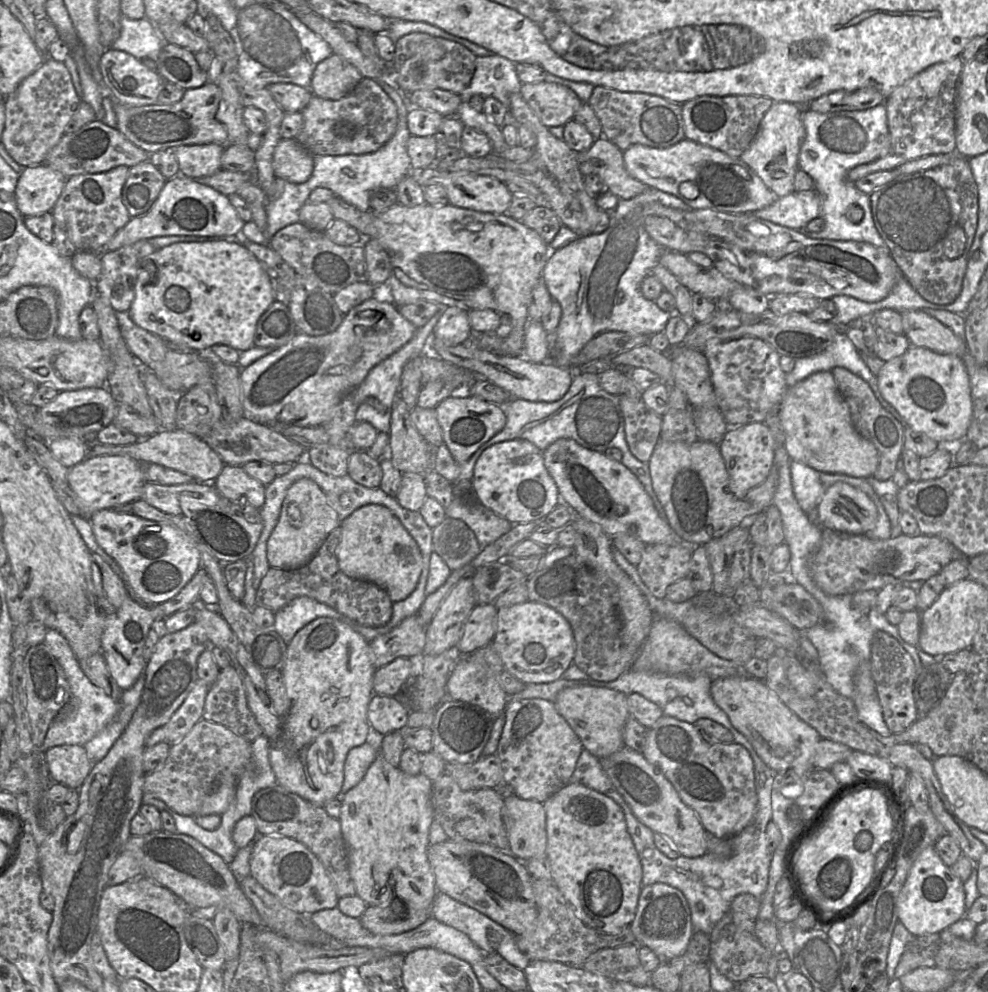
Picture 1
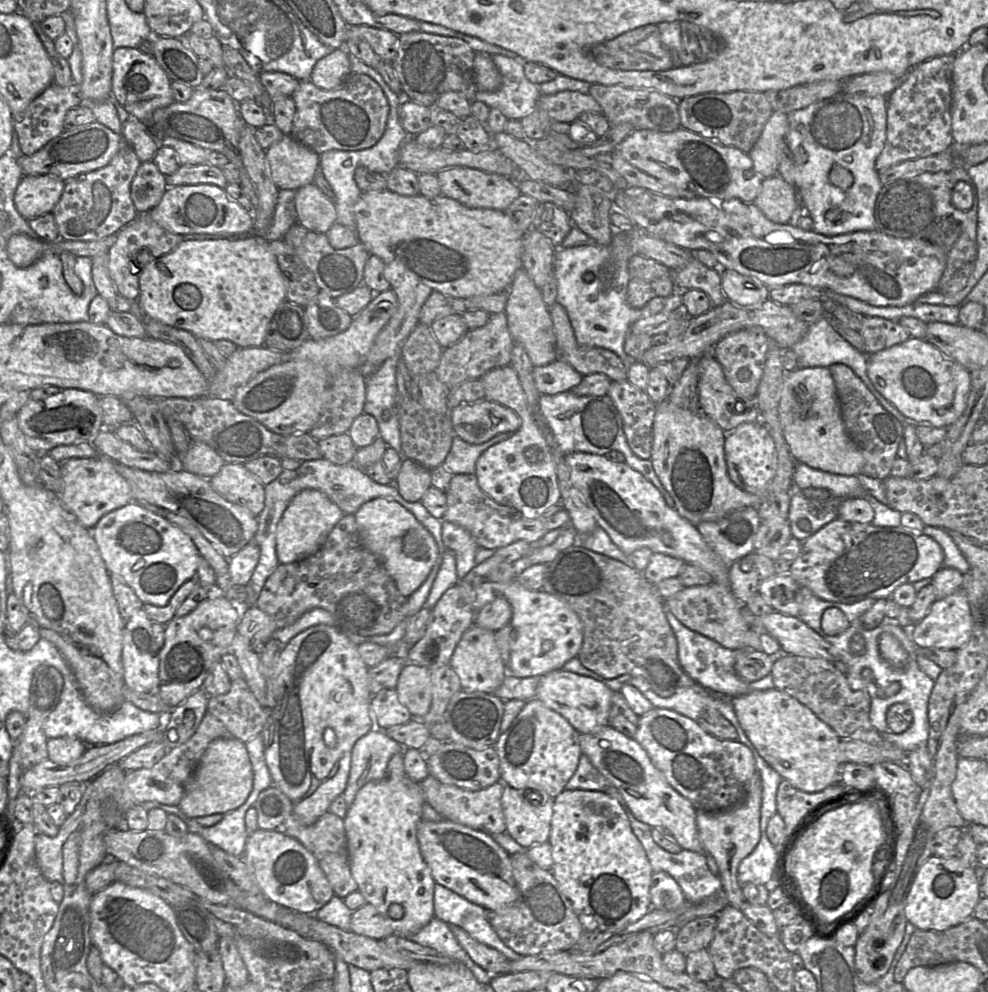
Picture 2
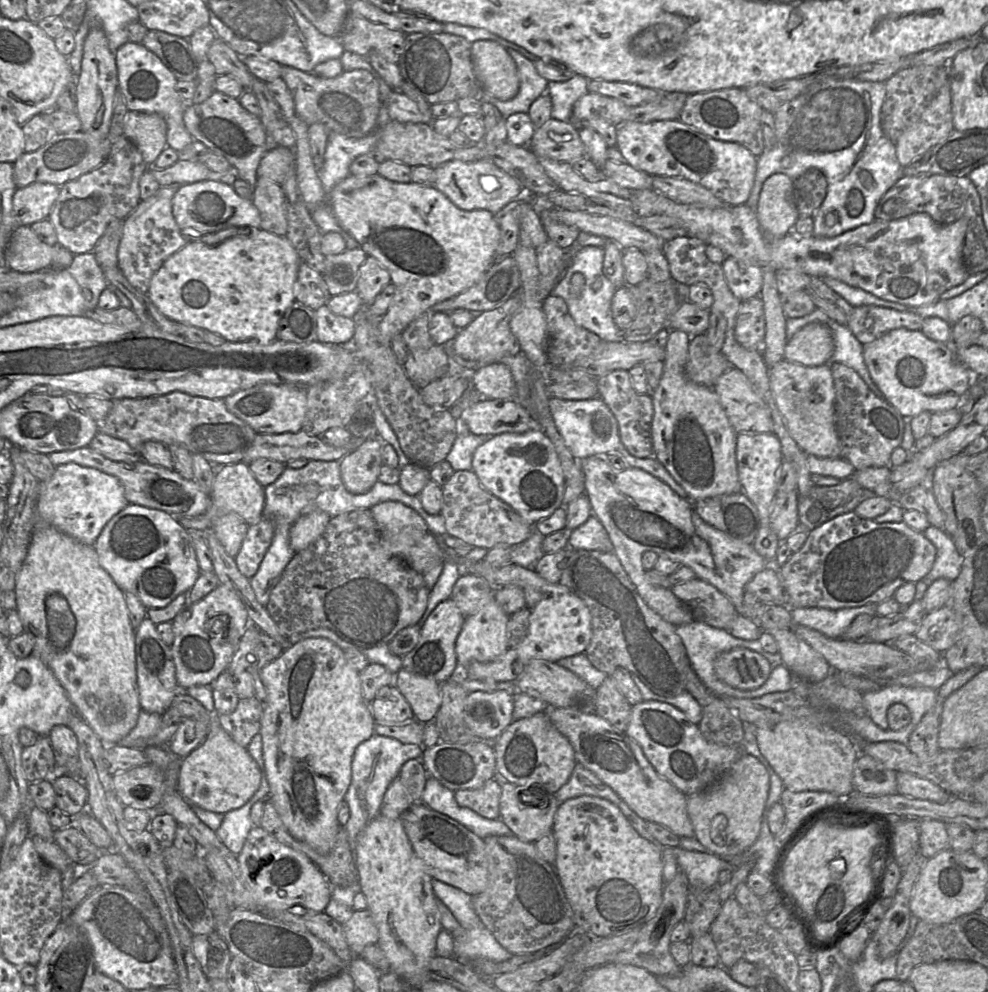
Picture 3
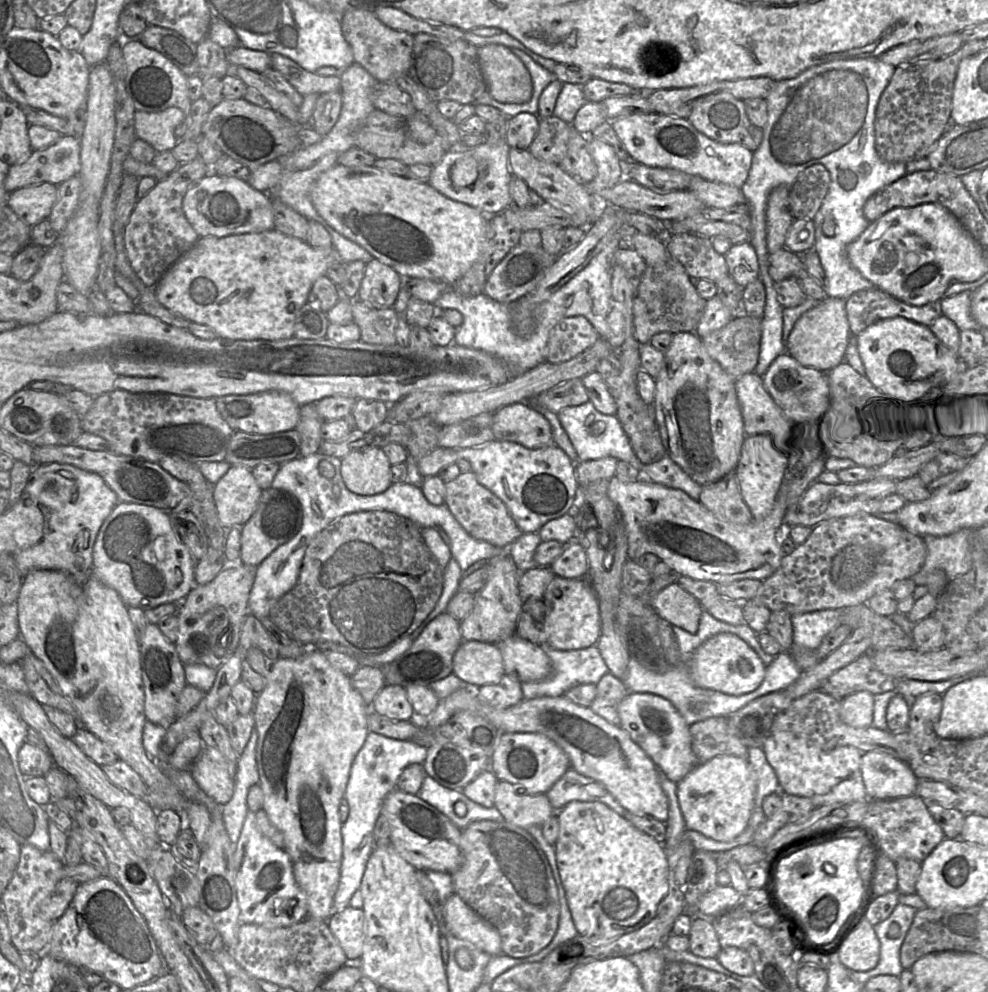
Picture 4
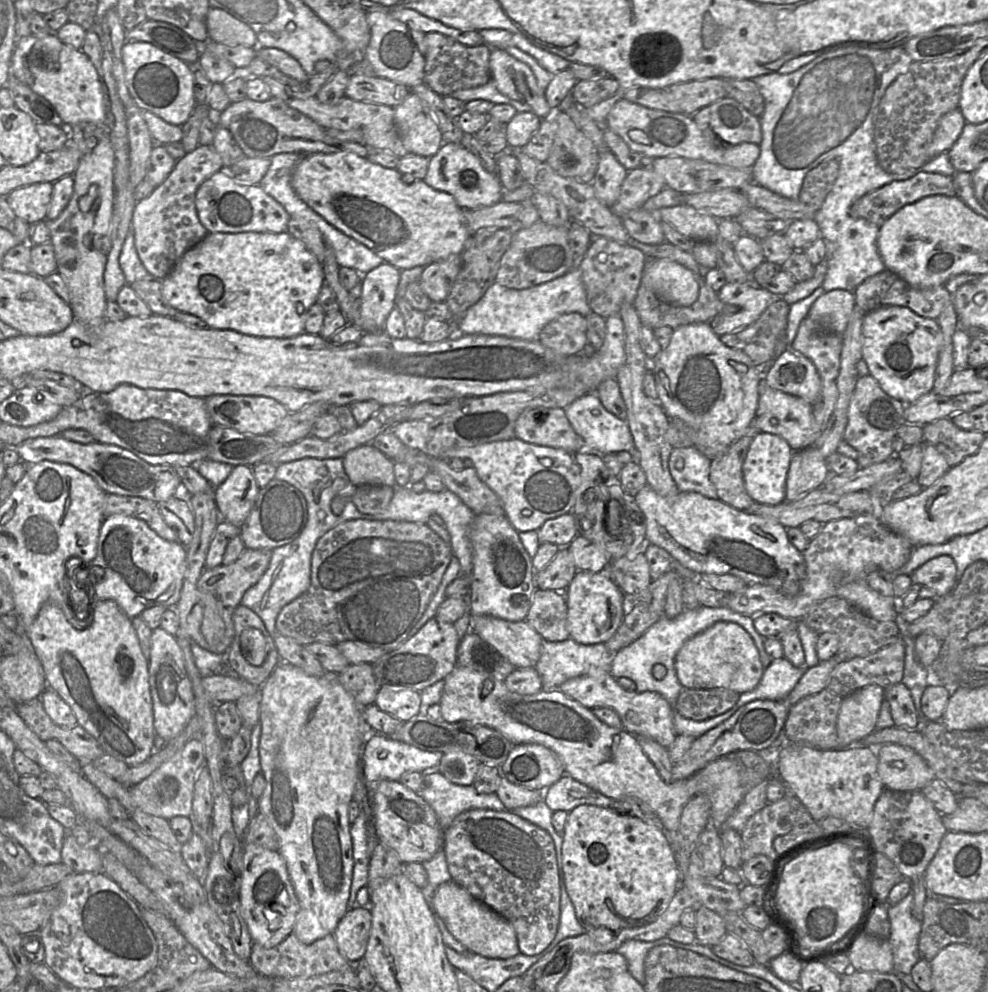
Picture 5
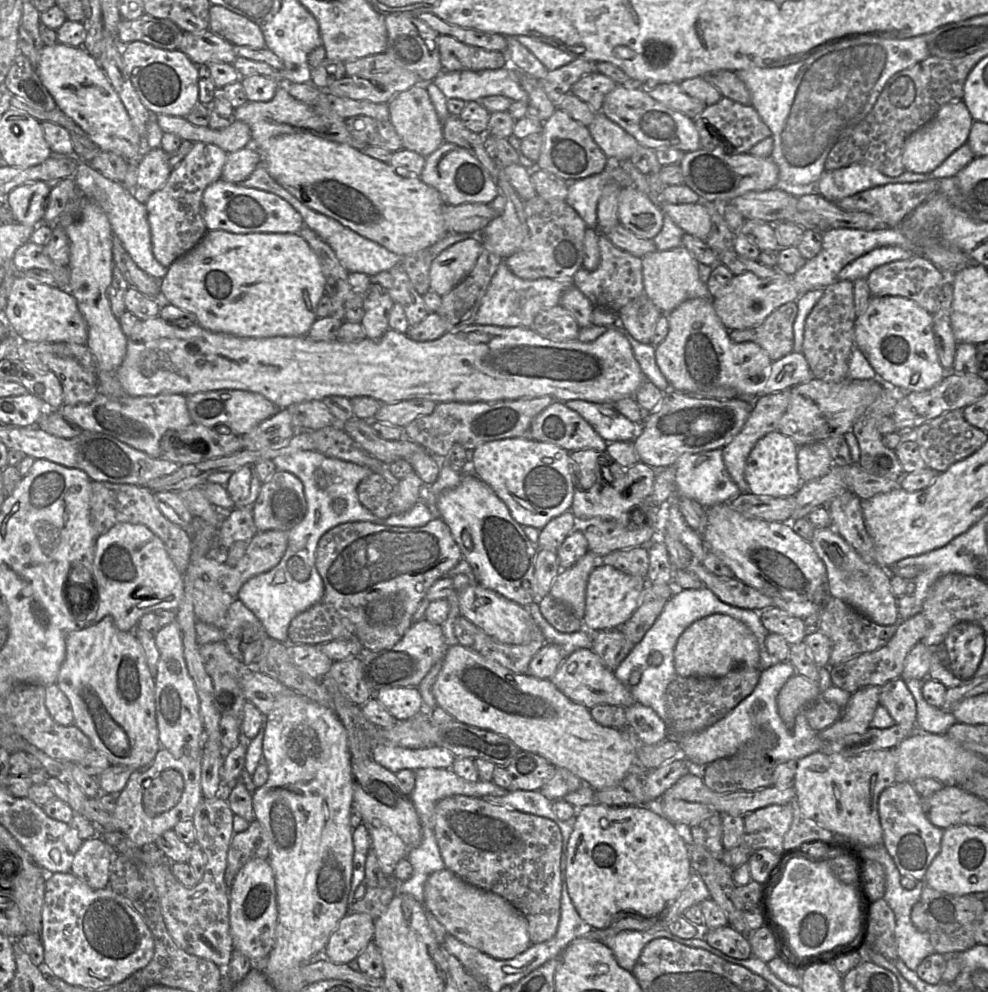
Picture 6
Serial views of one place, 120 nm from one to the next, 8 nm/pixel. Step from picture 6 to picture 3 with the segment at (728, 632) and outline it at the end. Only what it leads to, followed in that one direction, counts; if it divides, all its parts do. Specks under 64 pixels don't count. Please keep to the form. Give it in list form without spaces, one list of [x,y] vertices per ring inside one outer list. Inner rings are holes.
[[[746,648],[723,652],[714,662],[717,678],[739,690],[759,688],[767,681],[771,670],[763,655]]]

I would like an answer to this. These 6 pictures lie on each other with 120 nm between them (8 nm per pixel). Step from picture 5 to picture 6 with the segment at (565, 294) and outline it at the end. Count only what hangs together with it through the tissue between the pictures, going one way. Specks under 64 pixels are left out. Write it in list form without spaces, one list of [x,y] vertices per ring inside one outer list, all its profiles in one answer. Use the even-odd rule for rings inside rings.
[[[503,260],[490,281],[474,323],[500,327],[532,328],[535,317],[541,311],[558,305],[562,294],[573,285],[573,278],[521,279],[511,272]]]

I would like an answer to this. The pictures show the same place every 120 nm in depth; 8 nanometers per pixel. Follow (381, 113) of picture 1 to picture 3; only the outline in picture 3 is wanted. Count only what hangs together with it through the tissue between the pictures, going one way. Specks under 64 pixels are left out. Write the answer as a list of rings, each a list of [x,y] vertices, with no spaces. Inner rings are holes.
[[[282,66],[281,77],[295,103],[295,115],[308,126],[323,124],[328,134],[337,133],[351,138],[362,138],[378,129],[381,107],[379,83],[366,70],[344,71],[335,78],[322,78],[289,66]]]

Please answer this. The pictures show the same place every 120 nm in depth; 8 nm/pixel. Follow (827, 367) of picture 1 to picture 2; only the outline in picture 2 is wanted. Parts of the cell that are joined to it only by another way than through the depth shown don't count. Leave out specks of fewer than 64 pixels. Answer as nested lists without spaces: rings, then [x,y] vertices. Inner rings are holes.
[[[823,315],[816,322],[809,324],[805,336],[791,348],[796,354],[797,368],[809,367],[829,367],[835,363],[841,363],[849,366],[855,374],[861,378],[864,384],[869,388],[879,403],[891,414],[893,414],[903,425],[912,424],[918,426],[919,423],[903,415],[891,402],[881,395],[870,380],[867,372],[868,359],[867,354],[857,350],[847,340],[845,340],[831,325],[831,322]]]

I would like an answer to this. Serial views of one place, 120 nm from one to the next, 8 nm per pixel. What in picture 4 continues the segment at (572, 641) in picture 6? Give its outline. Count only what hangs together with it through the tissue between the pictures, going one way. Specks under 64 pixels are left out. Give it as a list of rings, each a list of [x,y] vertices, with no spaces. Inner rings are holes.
[[[597,646],[580,650],[557,650],[553,648],[546,648],[546,650],[552,661],[552,671],[543,680],[522,683],[523,699],[564,696],[570,688],[580,684],[597,684],[605,674],[609,673]]]

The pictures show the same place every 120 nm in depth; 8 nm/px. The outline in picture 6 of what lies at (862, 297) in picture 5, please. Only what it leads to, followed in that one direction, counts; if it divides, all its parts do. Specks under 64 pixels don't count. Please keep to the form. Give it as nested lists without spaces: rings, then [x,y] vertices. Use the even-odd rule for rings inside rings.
[[[914,255],[881,265],[872,270],[866,278],[872,296],[902,296],[915,301],[933,315],[939,306],[939,294],[946,277],[922,255]]]

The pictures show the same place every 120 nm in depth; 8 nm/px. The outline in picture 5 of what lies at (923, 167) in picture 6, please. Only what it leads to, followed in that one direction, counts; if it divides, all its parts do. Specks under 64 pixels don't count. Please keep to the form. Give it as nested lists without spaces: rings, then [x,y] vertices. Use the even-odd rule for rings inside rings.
[[[958,108],[946,113],[940,119],[928,148],[929,159],[948,152],[959,138],[965,124],[966,121]]]

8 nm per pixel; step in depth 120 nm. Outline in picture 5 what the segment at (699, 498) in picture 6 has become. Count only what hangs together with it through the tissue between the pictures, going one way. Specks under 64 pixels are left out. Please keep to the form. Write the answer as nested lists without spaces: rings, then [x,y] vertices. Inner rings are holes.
[[[695,447],[673,448],[668,466],[678,490],[717,499],[716,488],[709,478],[711,461]]]

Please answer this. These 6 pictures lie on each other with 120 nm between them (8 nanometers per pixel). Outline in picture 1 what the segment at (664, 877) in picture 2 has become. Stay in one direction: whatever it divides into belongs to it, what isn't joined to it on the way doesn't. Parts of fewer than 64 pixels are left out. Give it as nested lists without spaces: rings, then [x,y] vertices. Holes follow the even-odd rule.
[[[660,882],[642,888],[635,918],[629,926],[635,943],[650,948],[659,957],[660,964],[683,954],[693,933],[691,911],[684,894]]]

